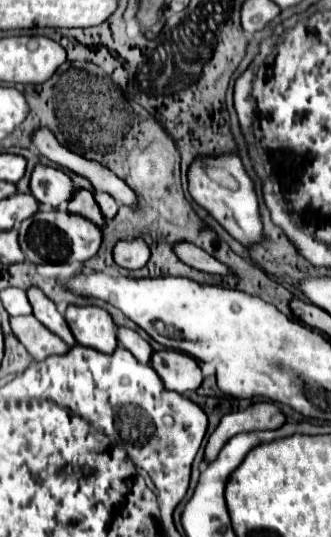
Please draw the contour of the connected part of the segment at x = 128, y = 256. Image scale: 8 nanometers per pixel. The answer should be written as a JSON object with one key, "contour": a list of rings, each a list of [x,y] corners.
{"contour":[[[142,239],[118,241],[112,253],[114,253],[114,261],[124,269],[140,269],[148,263],[150,257],[150,249]]]}

